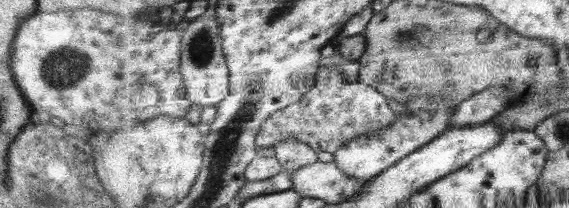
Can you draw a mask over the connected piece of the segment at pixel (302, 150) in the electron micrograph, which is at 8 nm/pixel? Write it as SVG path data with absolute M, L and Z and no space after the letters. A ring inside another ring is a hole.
M288 139L275 147L277 159L286 171L294 172L300 167L310 166L319 161L318 151L298 139Z

